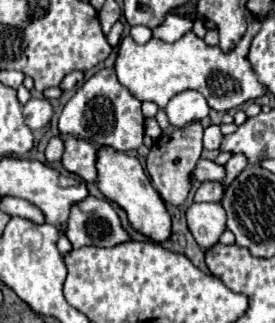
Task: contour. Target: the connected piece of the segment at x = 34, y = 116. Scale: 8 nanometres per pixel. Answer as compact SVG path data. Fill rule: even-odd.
M30 98L30 102L24 106L24 120L26 126L32 130L44 128L52 118L52 106L46 98Z

